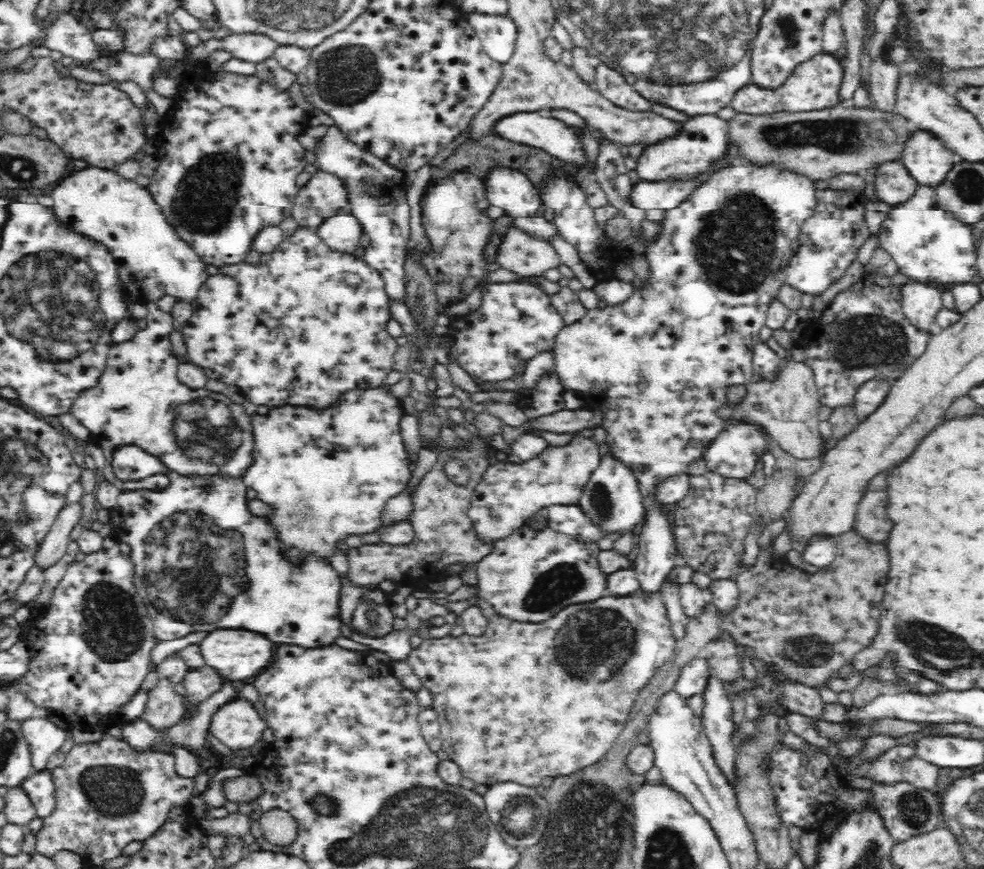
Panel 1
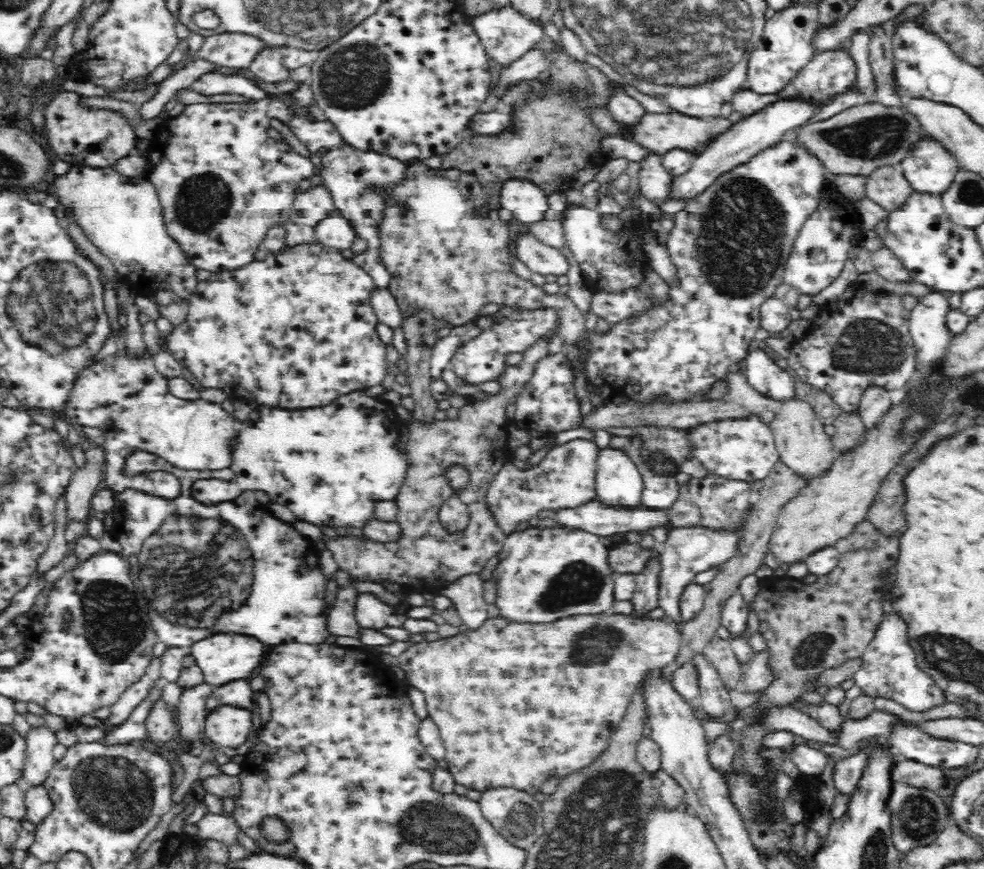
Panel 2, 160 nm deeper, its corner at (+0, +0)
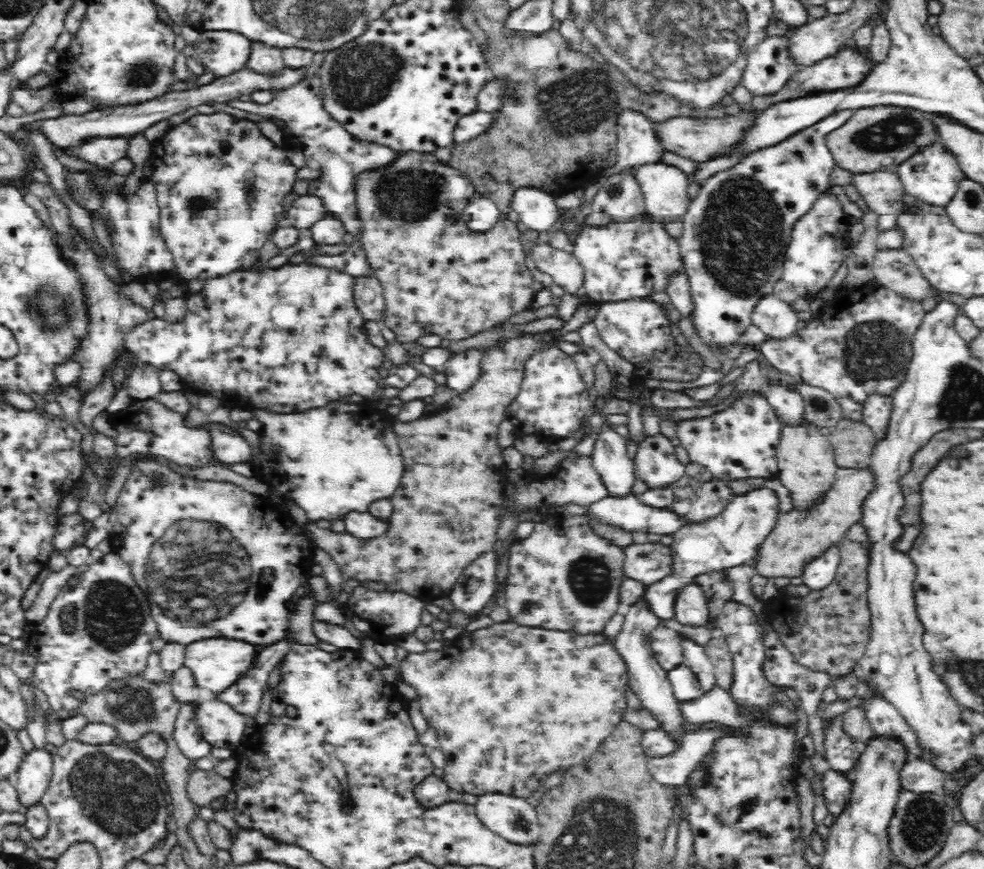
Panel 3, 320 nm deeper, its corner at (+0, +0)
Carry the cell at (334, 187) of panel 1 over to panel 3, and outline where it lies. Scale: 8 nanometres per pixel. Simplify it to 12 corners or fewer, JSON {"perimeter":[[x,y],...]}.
{"perimeter":[[311,191],[292,202],[286,226],[310,229],[329,214]]}

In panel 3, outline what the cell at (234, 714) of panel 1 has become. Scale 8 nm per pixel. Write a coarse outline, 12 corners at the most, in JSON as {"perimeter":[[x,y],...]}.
{"perimeter":[[220,700],[197,704],[203,738],[234,750],[246,716]]}

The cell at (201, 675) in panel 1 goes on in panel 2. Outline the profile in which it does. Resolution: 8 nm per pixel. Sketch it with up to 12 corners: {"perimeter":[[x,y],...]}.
{"perimeter":[[205,681],[182,691],[174,707],[180,737],[199,745],[205,737],[206,702],[215,686]]}

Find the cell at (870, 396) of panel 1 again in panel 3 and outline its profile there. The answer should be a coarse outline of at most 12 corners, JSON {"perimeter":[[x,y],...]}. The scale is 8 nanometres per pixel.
{"perimeter":[[870,393],[861,421],[876,440],[886,434],[892,395]]}

